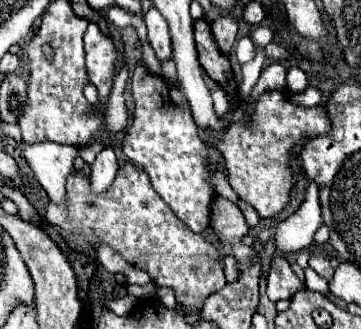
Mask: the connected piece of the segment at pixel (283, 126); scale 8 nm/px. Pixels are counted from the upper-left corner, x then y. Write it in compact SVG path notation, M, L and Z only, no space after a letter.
M265 91L251 115L251 125L243 127L233 123L229 131L215 139L215 147L225 157L225 171L233 191L255 207L261 219L273 217L289 203L293 187L293 171L289 167L289 155L297 141L305 141L309 135L329 131L331 123L323 107L297 107L281 91Z

